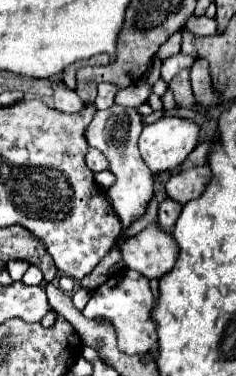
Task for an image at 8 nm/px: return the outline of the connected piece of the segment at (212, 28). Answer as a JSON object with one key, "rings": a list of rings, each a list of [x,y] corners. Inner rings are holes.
{"rings":[[[189,17],[185,27],[195,35],[217,35],[217,23],[215,19],[209,19],[209,17],[199,17],[199,19]]]}

